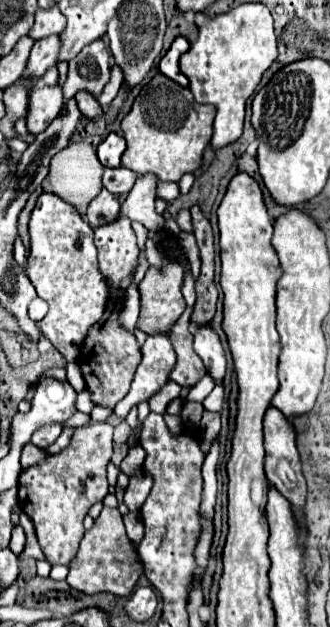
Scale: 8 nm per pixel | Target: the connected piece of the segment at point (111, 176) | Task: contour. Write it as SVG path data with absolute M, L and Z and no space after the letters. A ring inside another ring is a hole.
M119 167L119 169L105 169L103 173L103 187L115 195L121 195L121 193L129 193L133 183L135 183L135 173L133 171L127 171L125 167Z

